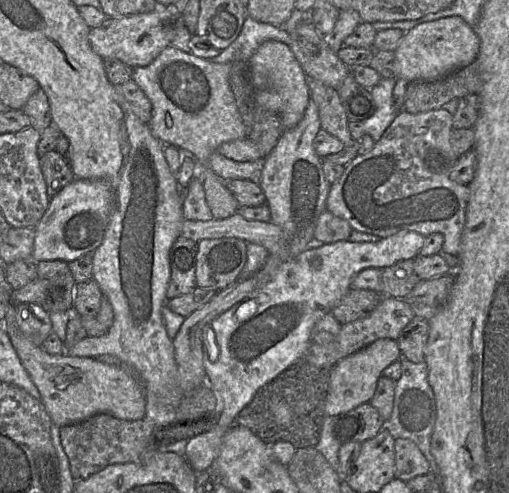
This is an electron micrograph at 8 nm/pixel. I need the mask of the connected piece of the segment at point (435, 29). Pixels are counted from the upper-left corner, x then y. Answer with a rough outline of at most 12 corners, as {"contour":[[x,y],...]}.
{"contour":[[459,16],[405,32],[398,78],[442,79],[473,63],[480,39]]}

